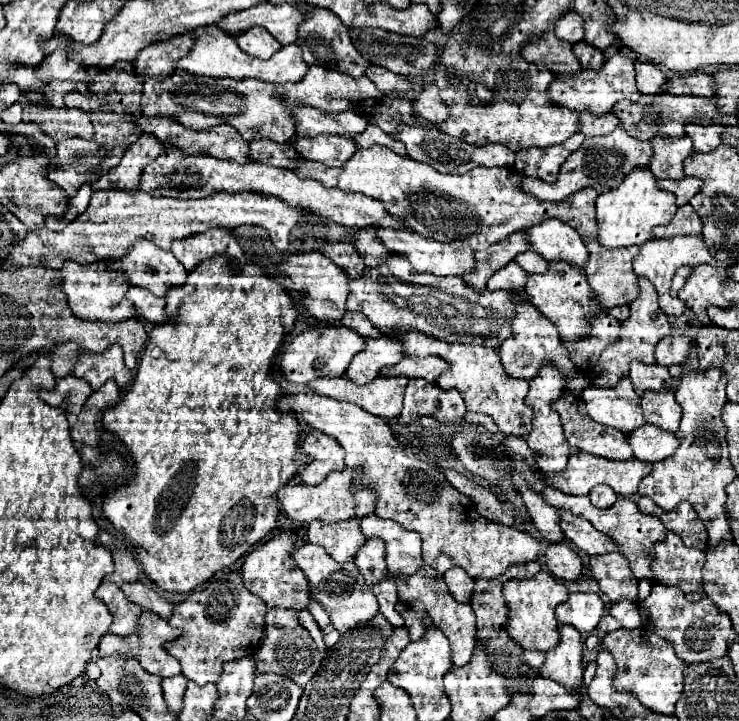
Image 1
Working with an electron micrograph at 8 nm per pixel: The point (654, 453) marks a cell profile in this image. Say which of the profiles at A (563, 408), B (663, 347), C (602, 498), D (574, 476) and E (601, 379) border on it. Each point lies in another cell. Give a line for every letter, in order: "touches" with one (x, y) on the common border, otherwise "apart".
A: touches (628, 445)
B: apart
C: apart
D: touches (641, 459)
E: apart

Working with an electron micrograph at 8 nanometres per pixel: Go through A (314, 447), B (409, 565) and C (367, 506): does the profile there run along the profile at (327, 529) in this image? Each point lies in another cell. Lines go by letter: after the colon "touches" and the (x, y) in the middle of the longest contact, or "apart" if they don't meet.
A: apart
B: touches (361, 529)
C: touches (332, 522)

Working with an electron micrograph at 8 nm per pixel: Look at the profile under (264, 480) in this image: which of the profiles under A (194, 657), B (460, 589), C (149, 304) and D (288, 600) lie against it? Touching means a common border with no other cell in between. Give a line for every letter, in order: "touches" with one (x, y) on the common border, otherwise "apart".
A: touches (208, 580)
B: apart
C: touches (165, 313)
D: touches (251, 549)

